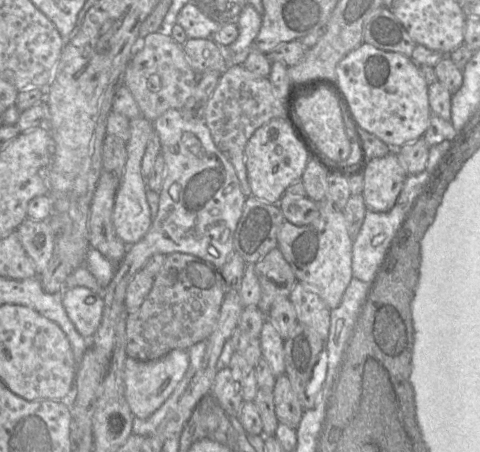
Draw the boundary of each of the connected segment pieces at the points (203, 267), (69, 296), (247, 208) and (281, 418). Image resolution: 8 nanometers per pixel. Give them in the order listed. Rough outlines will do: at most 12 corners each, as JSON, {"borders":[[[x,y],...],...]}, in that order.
{"borders":[[[167,255],[127,316],[127,357],[188,350],[216,327],[220,268]],[[87,287],[64,291],[63,306],[89,341],[101,323],[103,299]],[[248,196],[234,252],[255,264],[277,247],[278,204]],[[286,374],[272,393],[278,422],[296,429],[304,410]]]}

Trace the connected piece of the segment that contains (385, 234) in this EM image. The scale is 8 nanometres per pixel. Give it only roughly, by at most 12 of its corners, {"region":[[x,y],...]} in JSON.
{"region":[[407,175],[387,212],[367,210],[352,247],[352,276],[369,283],[428,177]]}

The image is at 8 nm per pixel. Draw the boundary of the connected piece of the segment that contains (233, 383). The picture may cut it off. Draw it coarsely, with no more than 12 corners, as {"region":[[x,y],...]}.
{"region":[[229,367],[218,370],[210,391],[231,419],[243,401]]}

